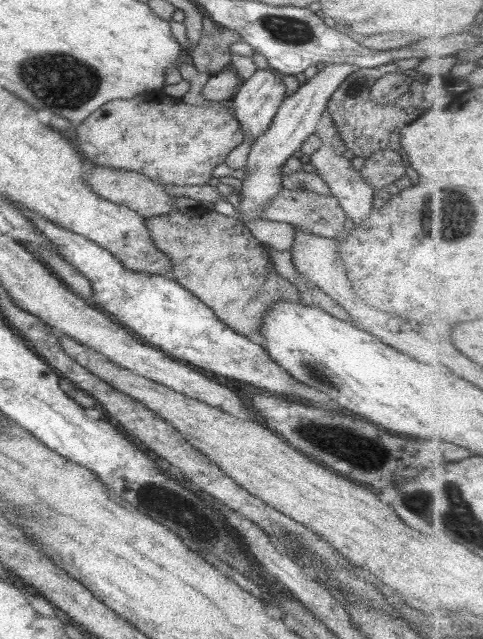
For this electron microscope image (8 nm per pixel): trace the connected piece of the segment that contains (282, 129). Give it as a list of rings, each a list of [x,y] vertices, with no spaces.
[[[326,63],[322,70],[316,72],[311,79],[304,80],[298,86],[297,92],[280,103],[279,110],[272,117],[268,129],[255,137],[255,140],[251,143],[247,161],[243,168],[241,186],[238,189],[239,208],[235,217],[256,219],[263,212],[263,205],[277,197],[277,193],[283,188],[280,184],[283,177],[280,168],[284,166],[286,159],[292,157],[294,152],[300,149],[303,141],[306,141],[310,135],[315,134],[319,126],[319,120],[326,113],[328,99],[336,90],[338,84],[344,81],[344,78],[354,69],[357,68],[349,63]]]

